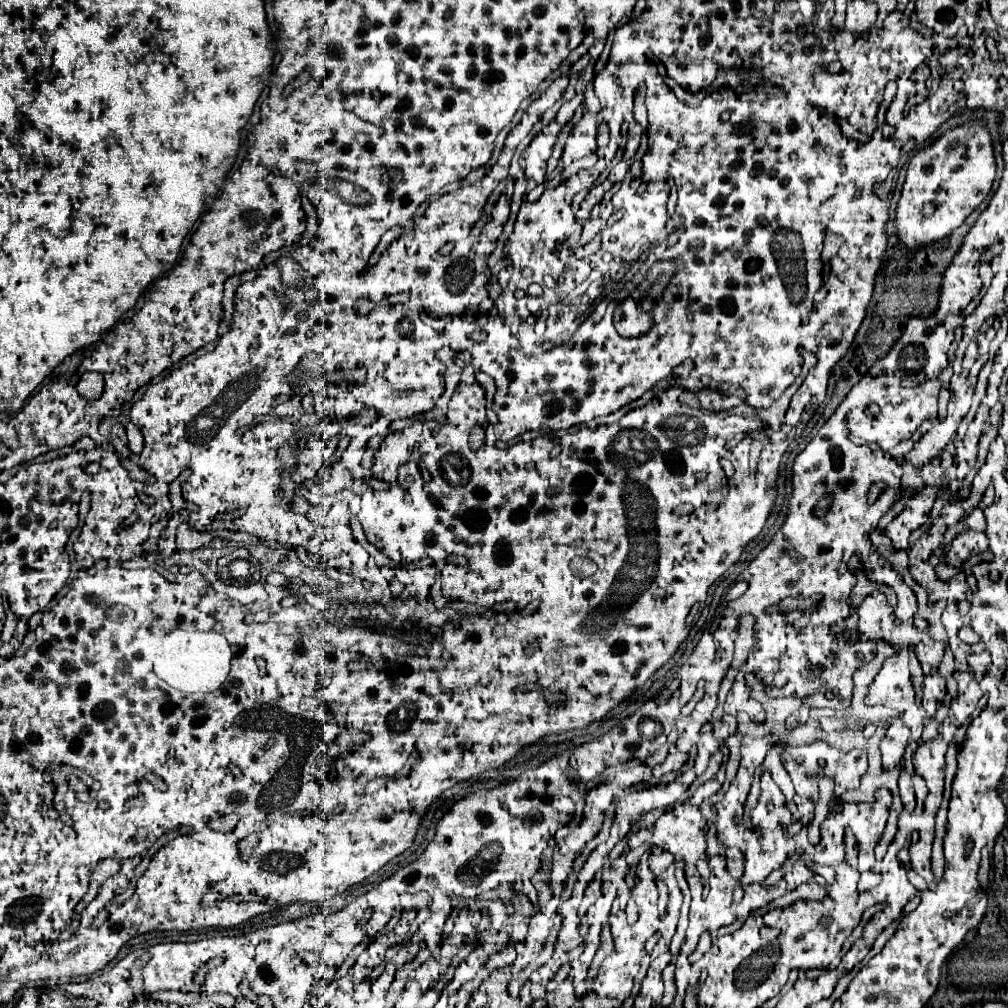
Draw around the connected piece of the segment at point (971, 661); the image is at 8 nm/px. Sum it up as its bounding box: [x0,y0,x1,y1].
[967,651,991,681]

